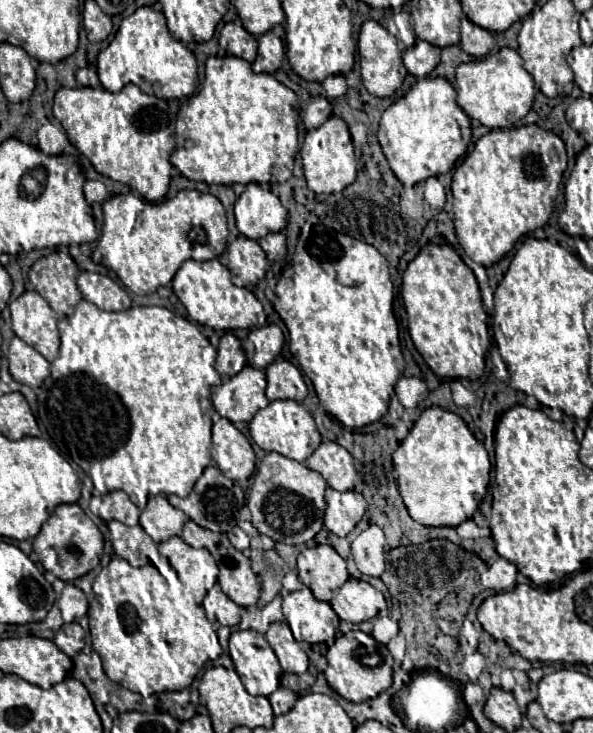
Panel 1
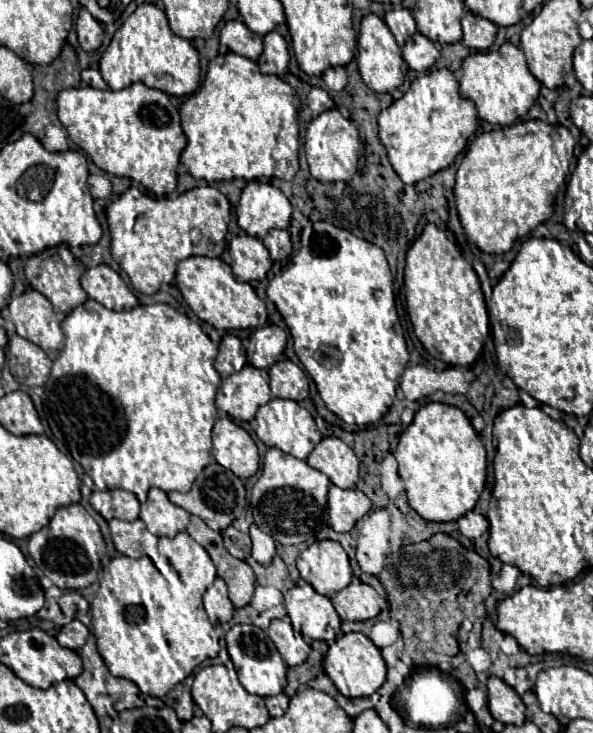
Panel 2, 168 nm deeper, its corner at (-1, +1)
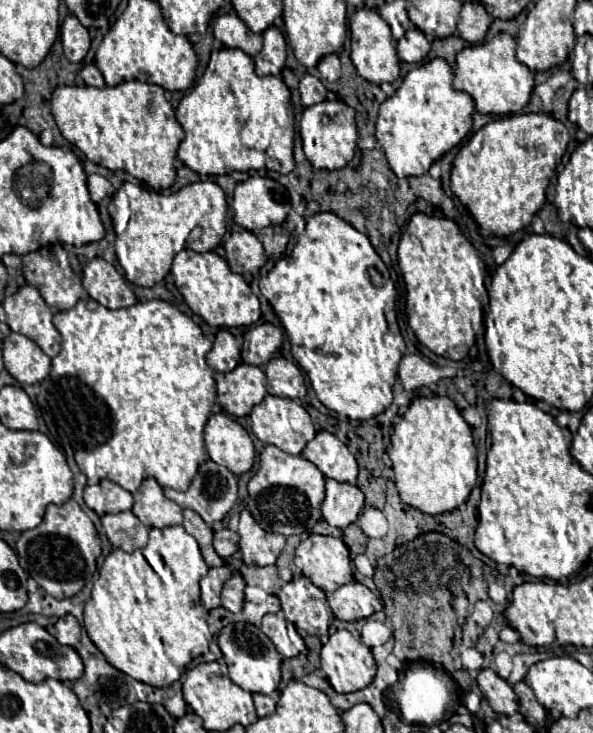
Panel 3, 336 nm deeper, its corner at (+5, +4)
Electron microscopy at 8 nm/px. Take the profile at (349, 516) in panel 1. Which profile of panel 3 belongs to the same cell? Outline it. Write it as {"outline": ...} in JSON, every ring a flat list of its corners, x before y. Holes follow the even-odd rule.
{"outline":[[326,480,326,498,322,504,322,516,330,526,346,528,358,518,362,506,364,494,358,486,338,480]]}

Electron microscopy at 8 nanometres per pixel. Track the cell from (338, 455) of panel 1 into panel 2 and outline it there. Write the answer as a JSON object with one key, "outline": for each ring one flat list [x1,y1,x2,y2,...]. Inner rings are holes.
{"outline":[[324,437,306,461,310,467,326,473,336,487,352,489,358,483,360,461,354,451,338,437]]}

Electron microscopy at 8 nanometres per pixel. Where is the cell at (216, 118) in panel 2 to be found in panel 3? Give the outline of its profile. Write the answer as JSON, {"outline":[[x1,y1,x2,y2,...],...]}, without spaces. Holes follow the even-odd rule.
{"outline":[[236,48,214,50,202,80,188,90,176,108,176,120,184,128,184,140,178,158,200,176,218,176,230,172,248,172,268,168,280,174,294,170,294,113,290,106,290,90,276,76,258,76,252,58]]}

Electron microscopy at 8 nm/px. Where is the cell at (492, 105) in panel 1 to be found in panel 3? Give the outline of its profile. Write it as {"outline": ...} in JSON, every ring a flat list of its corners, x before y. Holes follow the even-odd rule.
{"outline":[[500,32,490,42,468,46,458,52,456,56,456,70,454,70,454,88,468,92,476,104,480,114,518,114,528,104,532,90,534,90,534,74,528,66,516,60,516,40]]}

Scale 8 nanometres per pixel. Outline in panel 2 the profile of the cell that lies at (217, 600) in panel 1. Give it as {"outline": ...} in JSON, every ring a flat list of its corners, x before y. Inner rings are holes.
{"outline":[[218,577,214,585,204,593,204,607,212,624,228,623,234,615,234,605,228,599,226,583]]}

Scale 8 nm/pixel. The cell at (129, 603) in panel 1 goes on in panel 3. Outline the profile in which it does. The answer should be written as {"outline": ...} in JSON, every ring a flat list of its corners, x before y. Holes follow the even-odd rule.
{"outline":[[184,526,148,528,146,548,136,550,132,554,118,548,106,556,100,568,100,578,94,582,92,588,92,600,88,600,84,608,84,628,114,668,150,686,170,686,182,676,184,668,194,658,208,652,208,644,212,640,206,621,207,613,200,604,198,586,200,578,206,572,208,566,200,554,198,542,184,530]]}

